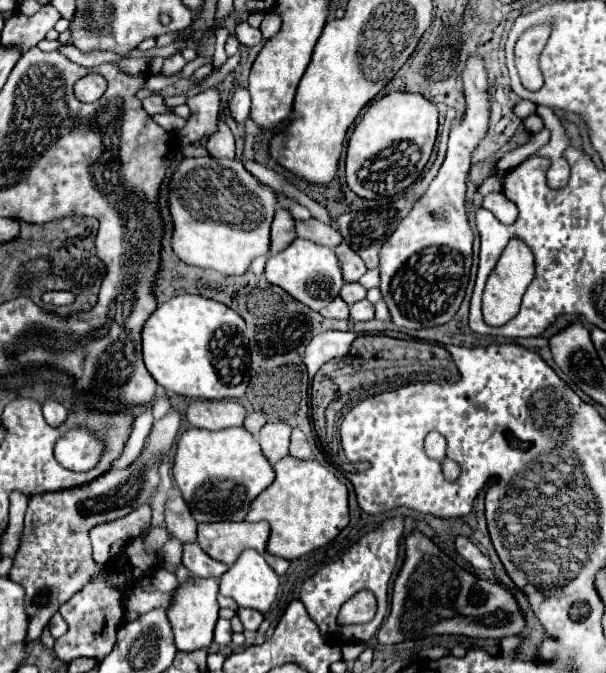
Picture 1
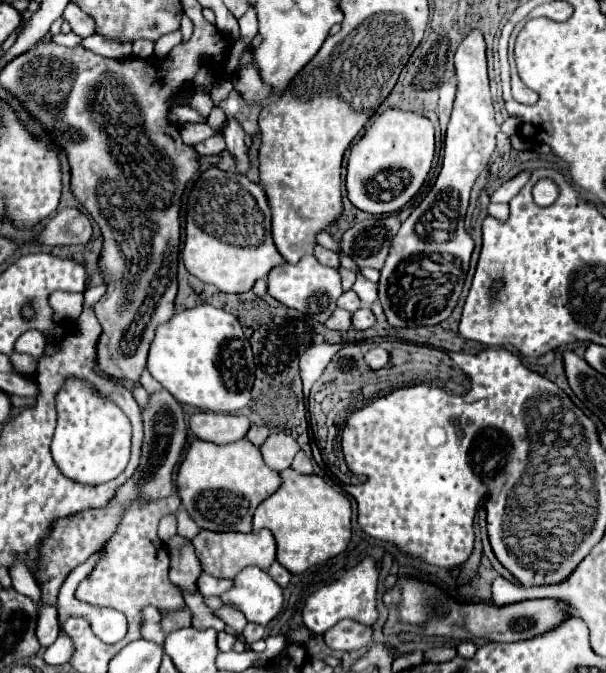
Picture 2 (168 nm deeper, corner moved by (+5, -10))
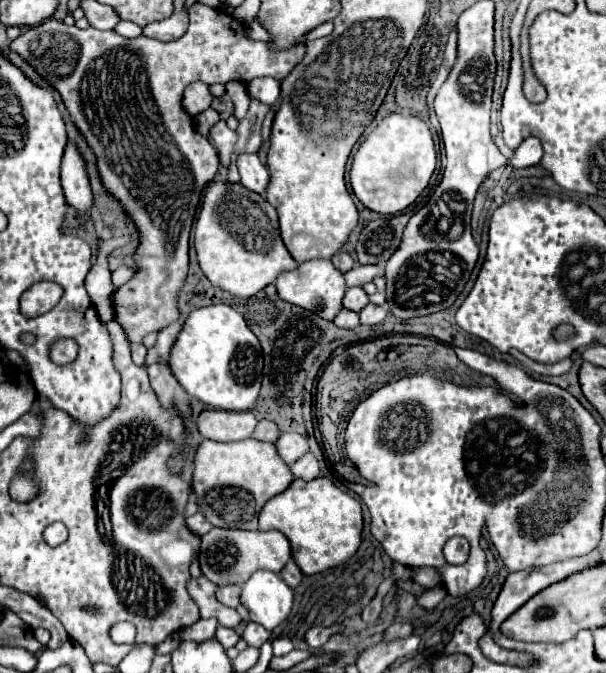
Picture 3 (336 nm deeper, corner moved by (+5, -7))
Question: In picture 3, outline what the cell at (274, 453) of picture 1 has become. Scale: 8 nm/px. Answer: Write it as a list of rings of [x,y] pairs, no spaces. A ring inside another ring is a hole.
[[[282,432],[282,434],[278,436],[278,440],[274,442],[274,446],[276,446],[278,456],[280,456],[286,464],[296,462],[302,454],[308,452],[308,442],[306,442],[300,434],[296,434],[296,432]]]

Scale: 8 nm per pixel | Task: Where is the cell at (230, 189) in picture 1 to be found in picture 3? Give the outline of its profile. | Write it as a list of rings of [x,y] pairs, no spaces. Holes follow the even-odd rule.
[[[214,180],[204,192],[202,210],[196,222],[194,248],[200,270],[212,282],[238,298],[250,298],[284,270],[294,270],[298,262],[288,254],[278,228],[278,216],[264,196],[244,188],[240,182]]]

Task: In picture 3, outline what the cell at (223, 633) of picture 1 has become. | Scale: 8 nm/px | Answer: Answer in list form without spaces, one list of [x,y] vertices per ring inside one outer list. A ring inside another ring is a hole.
[[[218,626],[218,630],[216,630],[216,640],[224,646],[224,650],[228,650],[230,646],[234,646],[234,644],[240,640],[240,636],[238,636],[232,628]]]

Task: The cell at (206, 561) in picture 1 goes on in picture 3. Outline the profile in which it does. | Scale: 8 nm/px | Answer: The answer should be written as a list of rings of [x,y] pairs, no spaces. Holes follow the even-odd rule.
[[[218,586],[216,598],[218,598],[224,606],[238,608],[238,606],[240,606],[240,586]]]

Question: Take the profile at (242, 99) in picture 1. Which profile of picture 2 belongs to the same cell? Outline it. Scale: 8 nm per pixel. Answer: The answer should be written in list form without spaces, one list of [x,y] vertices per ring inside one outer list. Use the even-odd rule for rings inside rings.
[[[228,119],[228,127],[224,129],[226,149],[234,157],[234,171],[240,175],[246,175],[250,169],[250,157],[248,157],[248,145],[244,143],[244,129],[236,119]]]

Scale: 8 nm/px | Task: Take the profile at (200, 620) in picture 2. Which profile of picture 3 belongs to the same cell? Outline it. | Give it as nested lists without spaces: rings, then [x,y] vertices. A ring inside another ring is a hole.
[[[200,618],[194,626],[184,628],[180,636],[184,640],[208,640],[208,638],[214,636],[216,626],[218,626],[218,620],[216,618]]]

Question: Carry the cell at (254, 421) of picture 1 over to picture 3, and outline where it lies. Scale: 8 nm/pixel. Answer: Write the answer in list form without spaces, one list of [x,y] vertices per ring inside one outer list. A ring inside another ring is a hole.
[[[260,420],[252,436],[254,436],[256,440],[262,440],[262,442],[272,442],[272,440],[276,440],[278,434],[280,434],[280,430],[278,430],[278,426],[276,426],[274,422]]]

